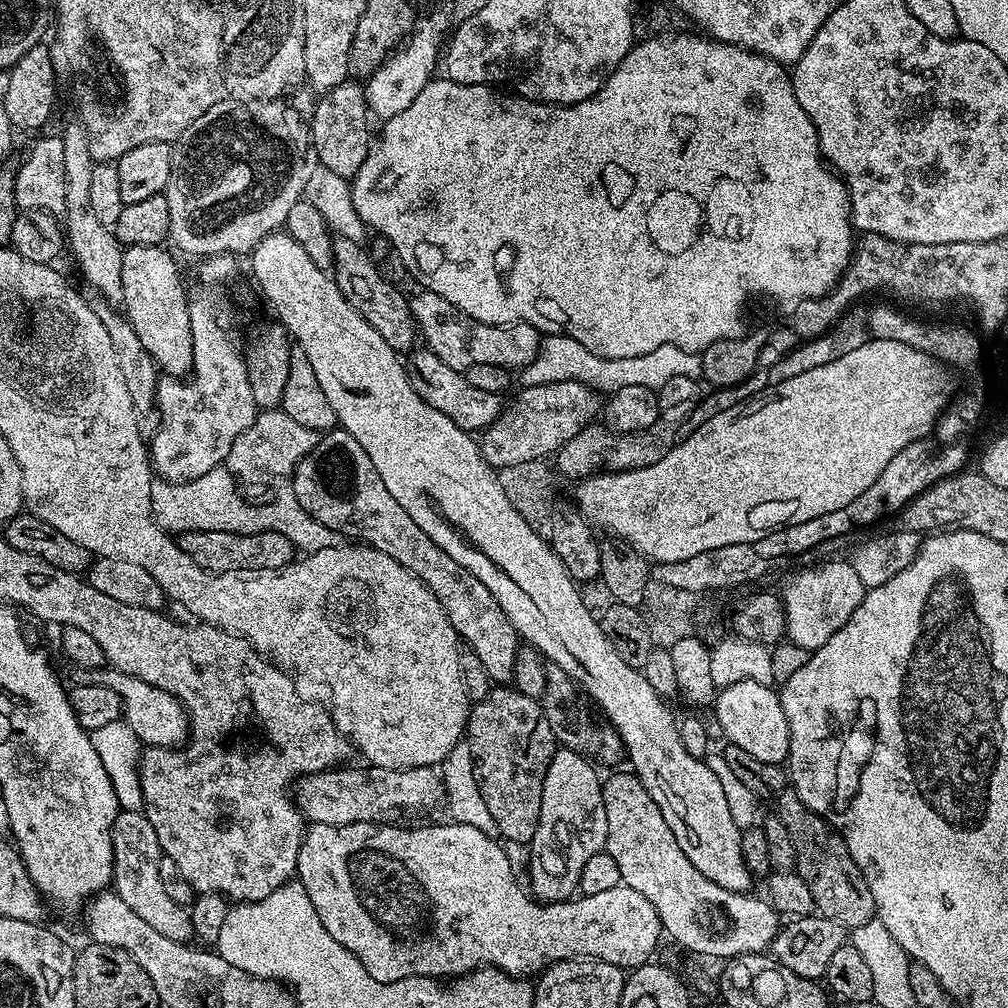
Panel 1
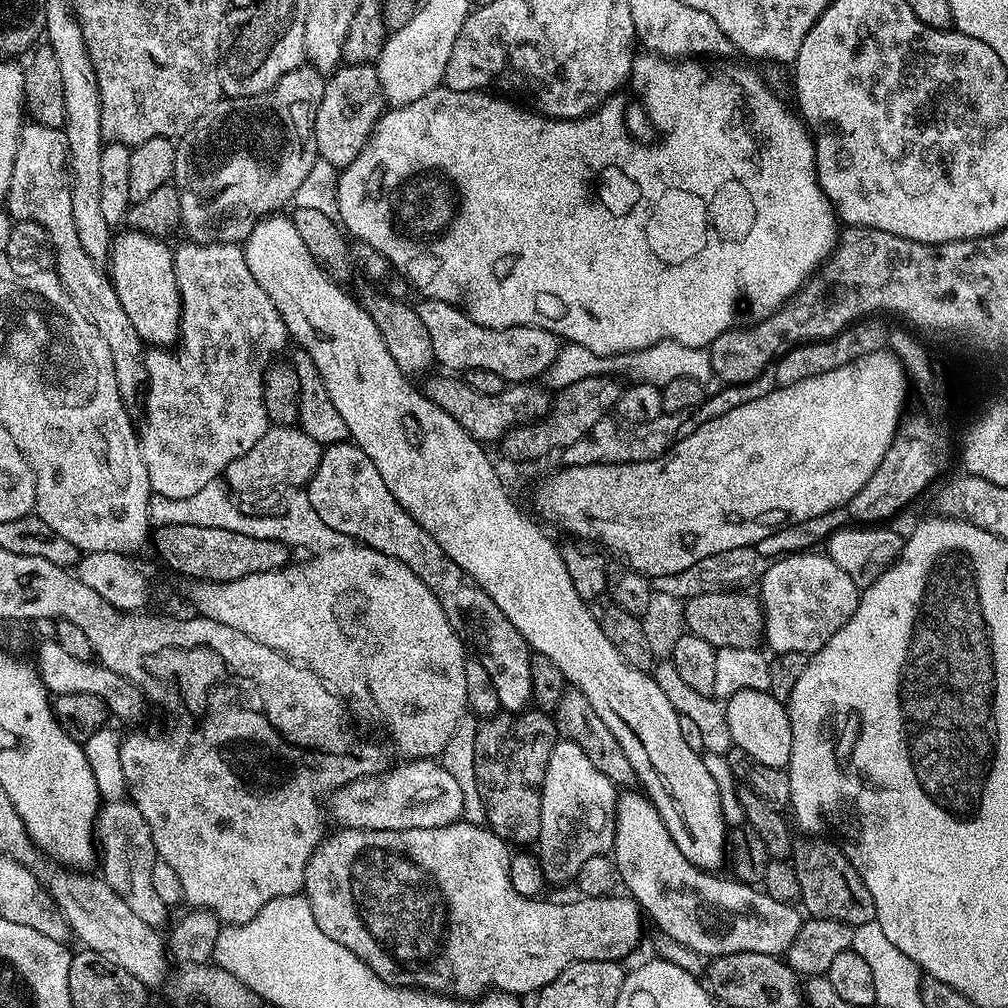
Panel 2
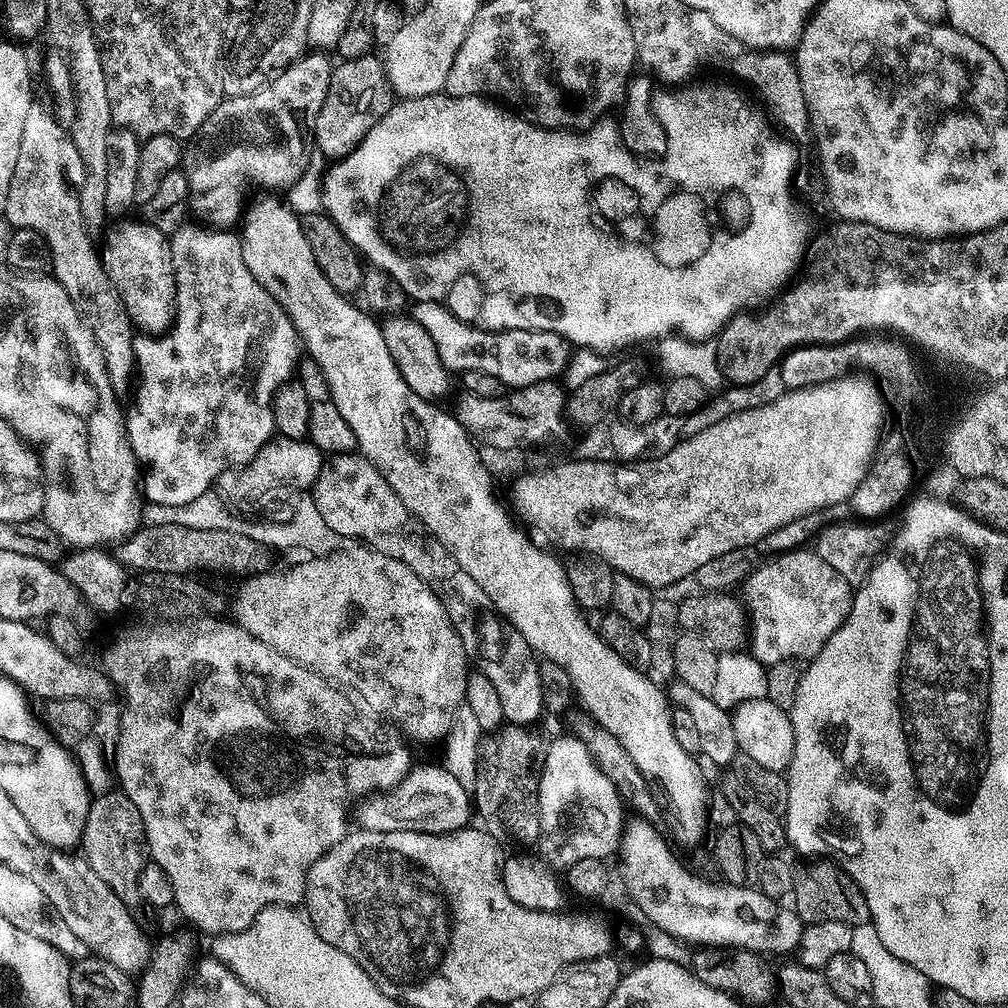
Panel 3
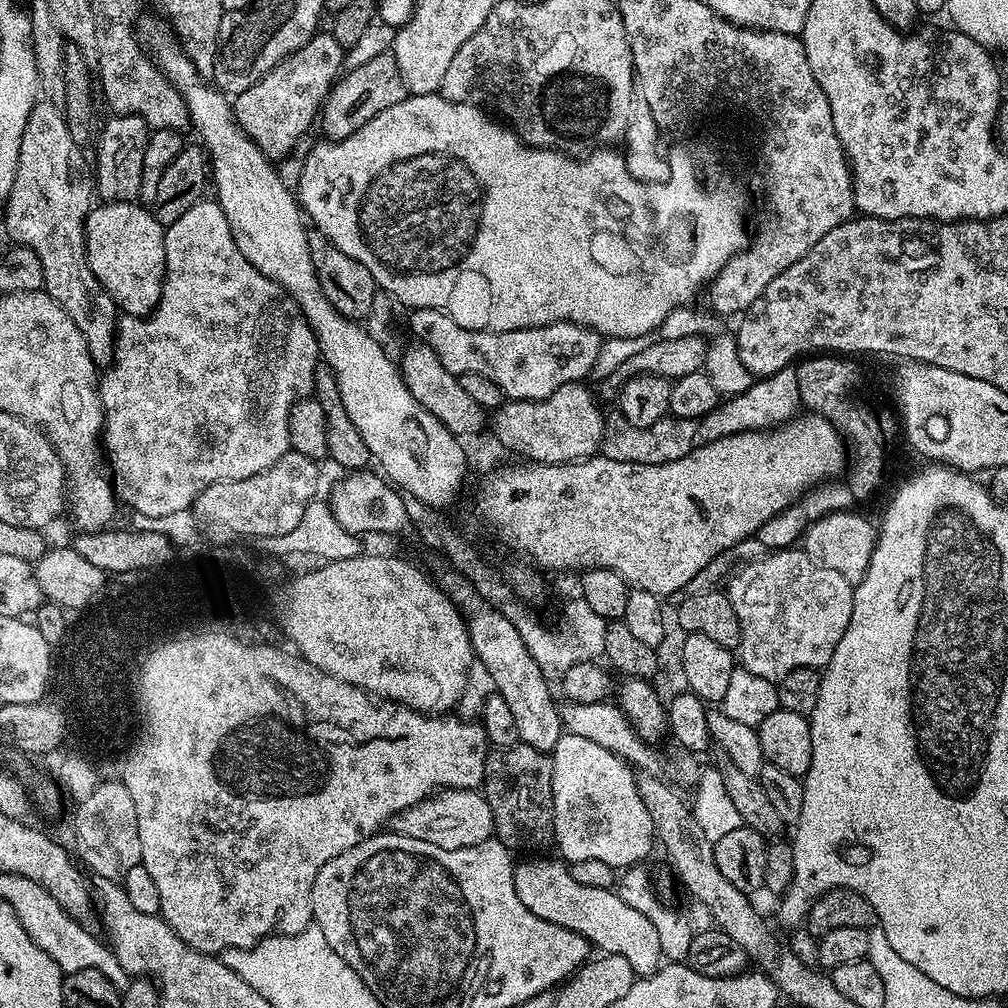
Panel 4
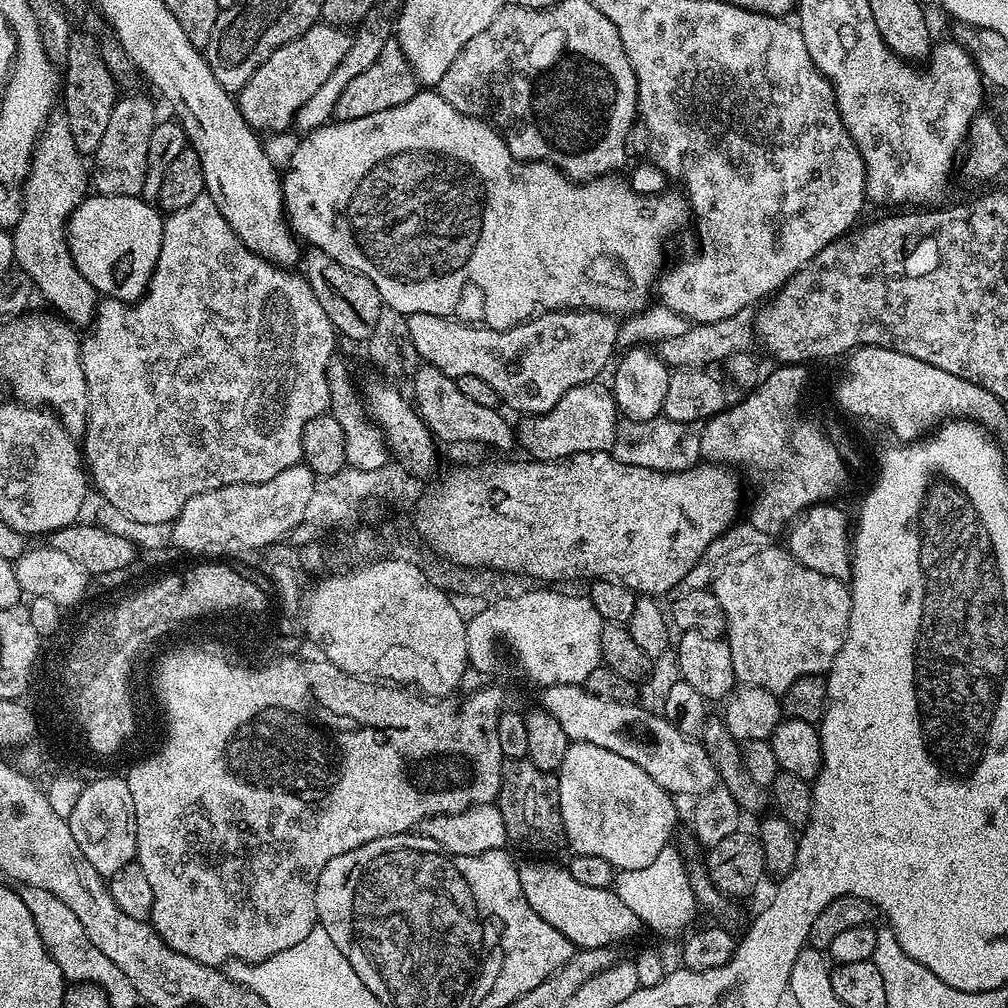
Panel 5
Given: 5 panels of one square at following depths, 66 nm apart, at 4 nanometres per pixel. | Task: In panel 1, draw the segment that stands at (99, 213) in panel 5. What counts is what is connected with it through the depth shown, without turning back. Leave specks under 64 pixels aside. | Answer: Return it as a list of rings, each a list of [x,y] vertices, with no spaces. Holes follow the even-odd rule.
[[[134,246],[124,248],[122,258],[122,305],[134,334],[154,358],[163,375],[184,378],[192,370],[192,331],[188,296],[176,260],[164,246]]]

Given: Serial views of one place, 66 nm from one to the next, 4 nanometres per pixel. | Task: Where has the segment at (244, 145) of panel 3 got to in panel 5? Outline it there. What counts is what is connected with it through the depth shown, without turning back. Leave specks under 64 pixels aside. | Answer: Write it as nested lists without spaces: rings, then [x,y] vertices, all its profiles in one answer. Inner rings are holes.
[[[317,22],[313,28],[306,30],[294,42],[286,42],[286,46],[278,46],[258,70],[246,82],[246,86],[238,93],[240,113],[246,122],[257,133],[284,132],[293,127],[296,111],[306,106],[306,101],[322,87],[322,82],[330,78],[330,74],[346,58],[346,50],[350,50],[352,36],[345,29],[336,28],[333,24]]]

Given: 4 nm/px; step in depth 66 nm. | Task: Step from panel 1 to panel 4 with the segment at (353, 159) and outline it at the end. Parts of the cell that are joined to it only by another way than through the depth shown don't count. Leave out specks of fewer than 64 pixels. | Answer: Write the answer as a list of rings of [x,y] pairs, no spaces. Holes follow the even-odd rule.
[[[391,51],[378,54],[378,58],[370,58],[370,62],[363,63],[357,68],[349,68],[332,85],[328,96],[325,97],[322,111],[318,116],[318,124],[324,127],[324,136],[329,140],[345,140],[354,134],[374,114],[382,114],[382,110],[390,110],[398,102],[402,102],[406,95],[404,79],[398,70],[398,62]]]

